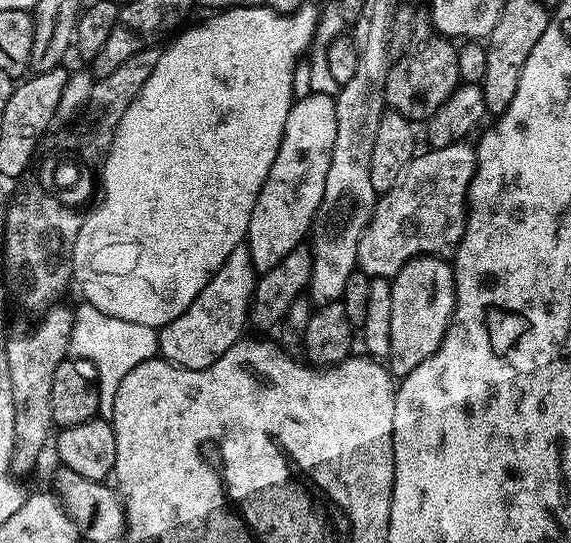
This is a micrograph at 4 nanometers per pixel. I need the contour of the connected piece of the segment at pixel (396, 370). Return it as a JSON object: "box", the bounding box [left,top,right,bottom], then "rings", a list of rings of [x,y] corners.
{"box":[386,255,456,379],"rings":[[[421,255],[407,261],[402,271],[391,278],[390,282],[393,306],[390,320],[390,351],[386,364],[393,378],[403,379],[406,375],[410,375],[410,371],[414,371],[414,367],[418,367],[420,363],[426,363],[426,359],[430,359],[430,355],[438,351],[456,310],[456,275],[453,266],[445,258]]]}

